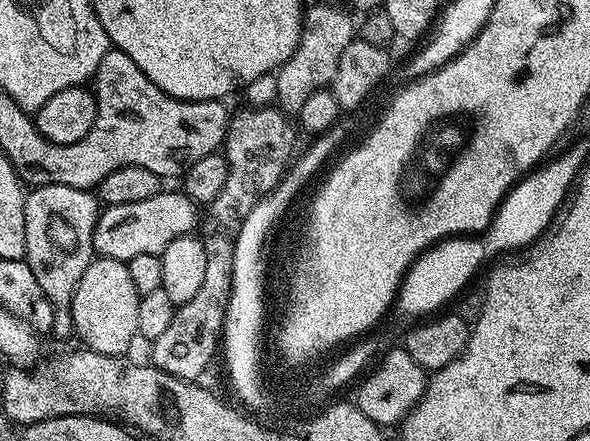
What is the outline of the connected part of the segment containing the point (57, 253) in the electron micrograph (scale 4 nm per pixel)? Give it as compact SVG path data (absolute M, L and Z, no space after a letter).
M36 186L26 195L24 232L28 236L28 248L24 261L36 275L36 284L44 288L44 294L54 305L53 337L66 338L74 334L70 305L76 284L80 284L80 276L84 276L88 264L95 257L94 225L99 213L100 203L89 190Z

